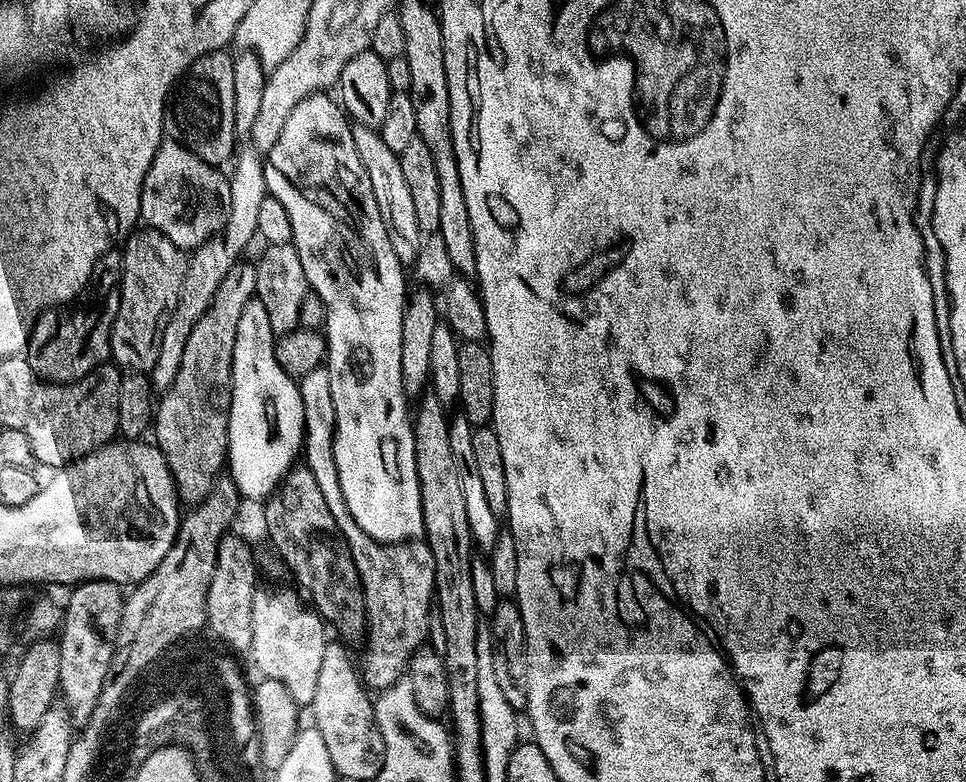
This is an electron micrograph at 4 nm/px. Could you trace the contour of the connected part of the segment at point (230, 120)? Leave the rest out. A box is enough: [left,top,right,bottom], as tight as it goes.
[164,51,238,166]

